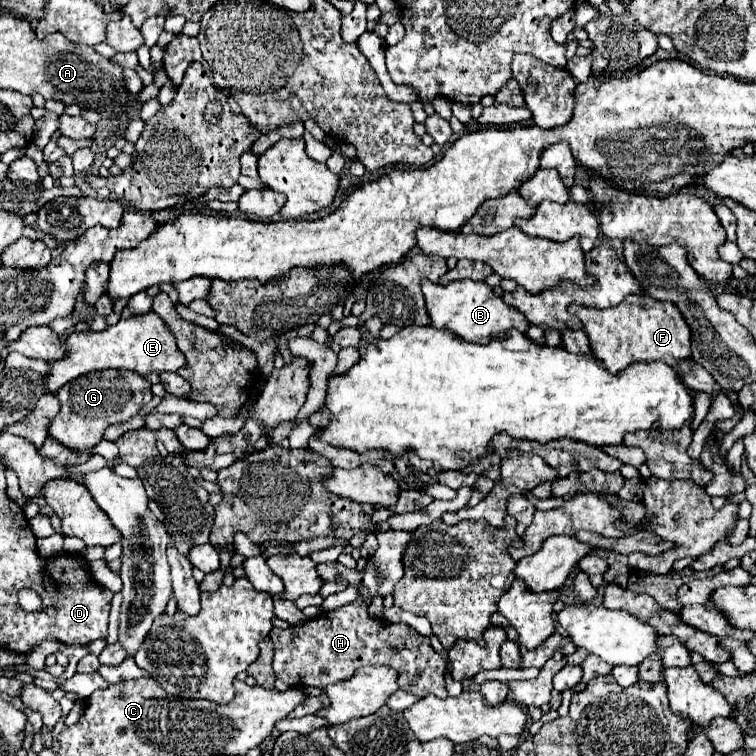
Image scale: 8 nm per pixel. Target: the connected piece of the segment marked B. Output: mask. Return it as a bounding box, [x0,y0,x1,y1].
[421,279,529,343]

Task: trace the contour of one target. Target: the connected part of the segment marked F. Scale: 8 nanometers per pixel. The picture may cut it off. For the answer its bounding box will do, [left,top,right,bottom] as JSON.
[569,295,691,371]

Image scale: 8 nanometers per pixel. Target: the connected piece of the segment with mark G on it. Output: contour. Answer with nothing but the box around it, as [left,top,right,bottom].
[49,369,153,451]

